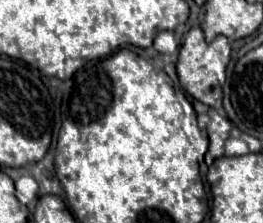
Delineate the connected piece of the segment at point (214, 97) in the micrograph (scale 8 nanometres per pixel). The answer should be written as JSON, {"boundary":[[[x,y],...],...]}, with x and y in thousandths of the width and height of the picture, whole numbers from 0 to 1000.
{"boundary":[[[730,121],[700,166],[700,193],[692,193],[684,247],[677,247],[677,283],[669,283],[669,327],[677,327],[692,399],[715,426],[730,426],[738,444],[783,462],[791,480],[844,498],[844,390],[859,372],[859,314],[871,278],[875,202],[852,157],[829,157],[806,193],[783,193],[768,130]]]}

